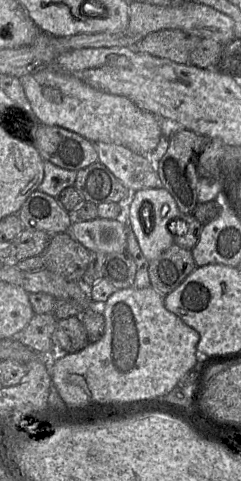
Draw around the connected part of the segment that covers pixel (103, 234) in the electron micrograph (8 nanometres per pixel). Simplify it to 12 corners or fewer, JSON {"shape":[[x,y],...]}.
{"shape":[[123,218],[74,220],[68,233],[90,252],[127,248]]}

